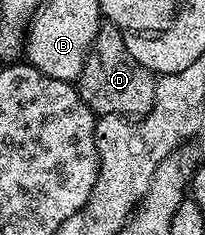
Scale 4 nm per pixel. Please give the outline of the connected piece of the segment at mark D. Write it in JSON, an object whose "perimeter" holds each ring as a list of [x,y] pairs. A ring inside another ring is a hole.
{"perimeter":[[[101,22],[96,40],[88,50],[88,60],[82,69],[80,78],[75,80],[77,93],[86,101],[86,105],[98,117],[101,115],[123,115],[125,117],[142,117],[150,113],[154,105],[157,76],[146,65],[130,57],[126,41],[118,25]]]}

